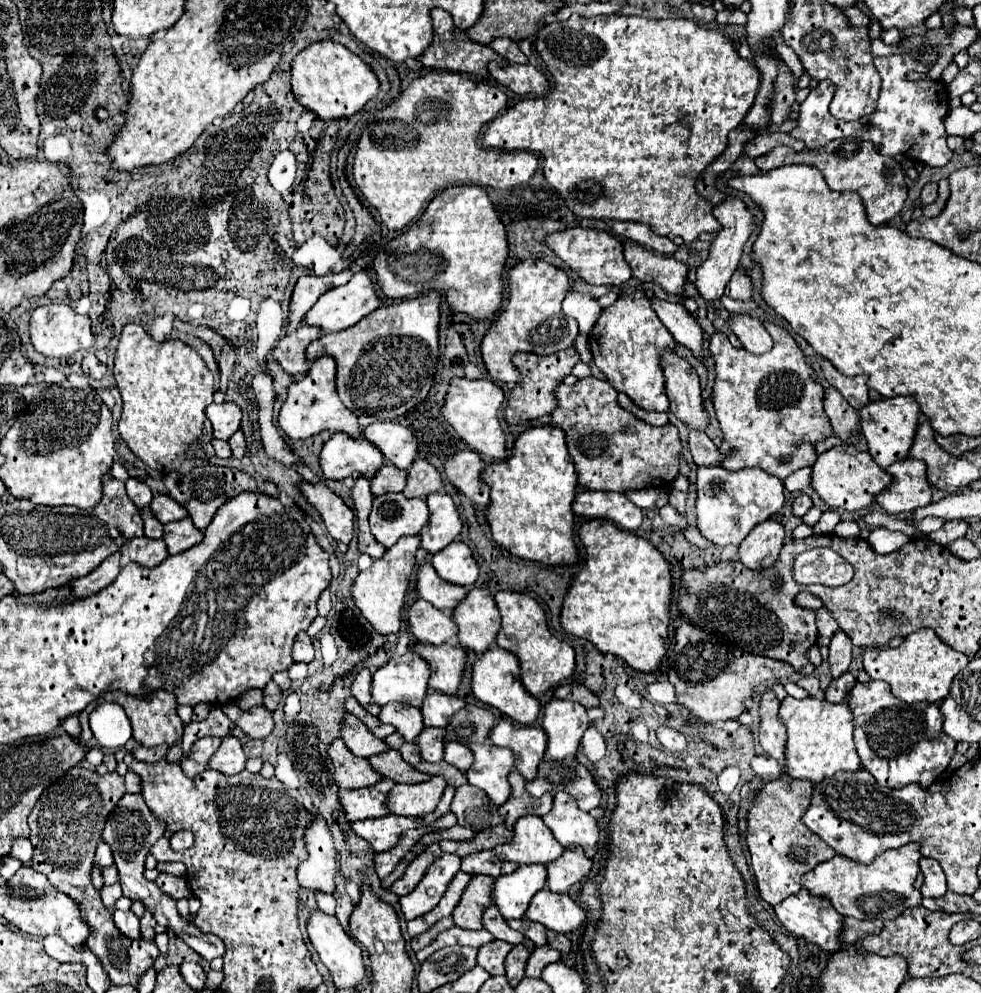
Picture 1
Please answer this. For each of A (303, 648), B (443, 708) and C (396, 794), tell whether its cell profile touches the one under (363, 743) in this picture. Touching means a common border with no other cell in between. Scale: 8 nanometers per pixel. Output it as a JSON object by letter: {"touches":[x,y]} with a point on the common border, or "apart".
{"A":"apart","B":"apart","C":"apart"}

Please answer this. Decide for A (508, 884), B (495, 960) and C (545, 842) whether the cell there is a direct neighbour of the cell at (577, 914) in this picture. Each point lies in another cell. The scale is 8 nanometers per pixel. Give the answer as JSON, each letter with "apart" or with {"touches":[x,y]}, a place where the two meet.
{"A":{"touches":[532,898]},"B":"apart","C":"apart"}

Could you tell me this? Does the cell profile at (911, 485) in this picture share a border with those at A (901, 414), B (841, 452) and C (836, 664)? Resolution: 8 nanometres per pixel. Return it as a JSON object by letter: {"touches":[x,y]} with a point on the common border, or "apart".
{"A":{"touches":[897,461]},"B":{"touches":[887,487]},"C":"apart"}

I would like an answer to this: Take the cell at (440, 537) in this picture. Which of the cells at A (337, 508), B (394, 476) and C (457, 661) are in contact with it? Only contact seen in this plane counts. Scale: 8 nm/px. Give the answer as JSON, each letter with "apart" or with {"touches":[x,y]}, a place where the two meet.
{"A":"apart","B":"apart","C":"apart"}

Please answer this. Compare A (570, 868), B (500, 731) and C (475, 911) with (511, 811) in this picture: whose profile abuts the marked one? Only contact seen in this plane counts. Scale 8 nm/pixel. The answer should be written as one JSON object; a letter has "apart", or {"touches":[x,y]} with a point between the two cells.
{"A":"apart","B":{"touches":[521,774]},"C":"apart"}

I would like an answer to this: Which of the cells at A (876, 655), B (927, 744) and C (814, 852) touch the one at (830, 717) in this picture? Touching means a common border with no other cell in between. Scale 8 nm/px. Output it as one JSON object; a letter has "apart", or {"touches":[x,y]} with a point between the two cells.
{"A":"apart","B":{"touches":[853,735]},"C":{"touches":[798,779]}}

